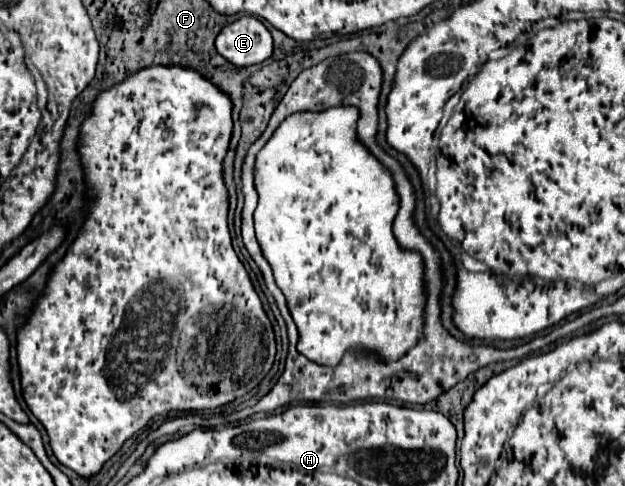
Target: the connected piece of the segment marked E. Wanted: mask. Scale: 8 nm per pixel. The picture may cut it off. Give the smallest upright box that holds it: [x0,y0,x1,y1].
[216,16,272,66]

